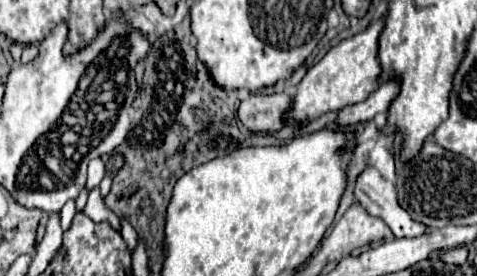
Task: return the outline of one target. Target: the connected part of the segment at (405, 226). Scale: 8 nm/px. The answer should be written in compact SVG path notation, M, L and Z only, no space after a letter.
M367 167L355 187L355 199L375 217L381 217L393 231L395 237L417 237L427 231L421 223L415 223L405 209L397 203L397 193L391 181L381 177L381 173L373 167Z

